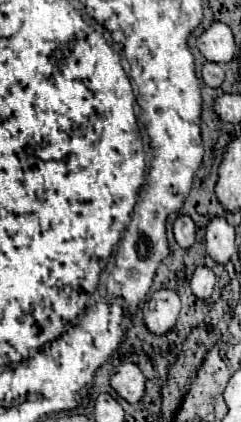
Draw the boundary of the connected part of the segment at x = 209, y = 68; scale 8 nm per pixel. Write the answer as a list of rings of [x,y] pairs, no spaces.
[[[205,62],[205,64],[203,64],[201,78],[203,78],[203,82],[205,82],[207,86],[219,88],[221,82],[223,82],[223,76],[225,76],[225,72],[223,72],[223,66],[221,66],[221,64],[217,64],[217,62]]]

